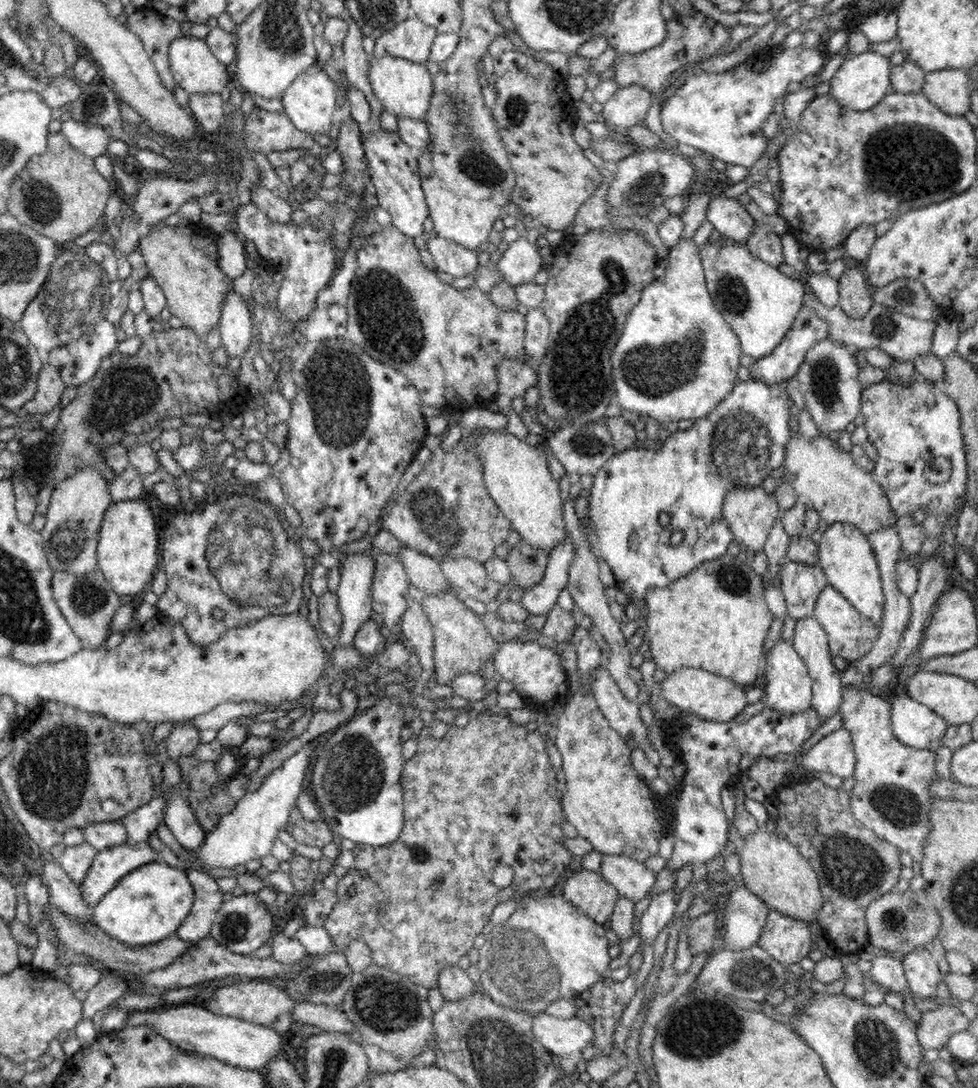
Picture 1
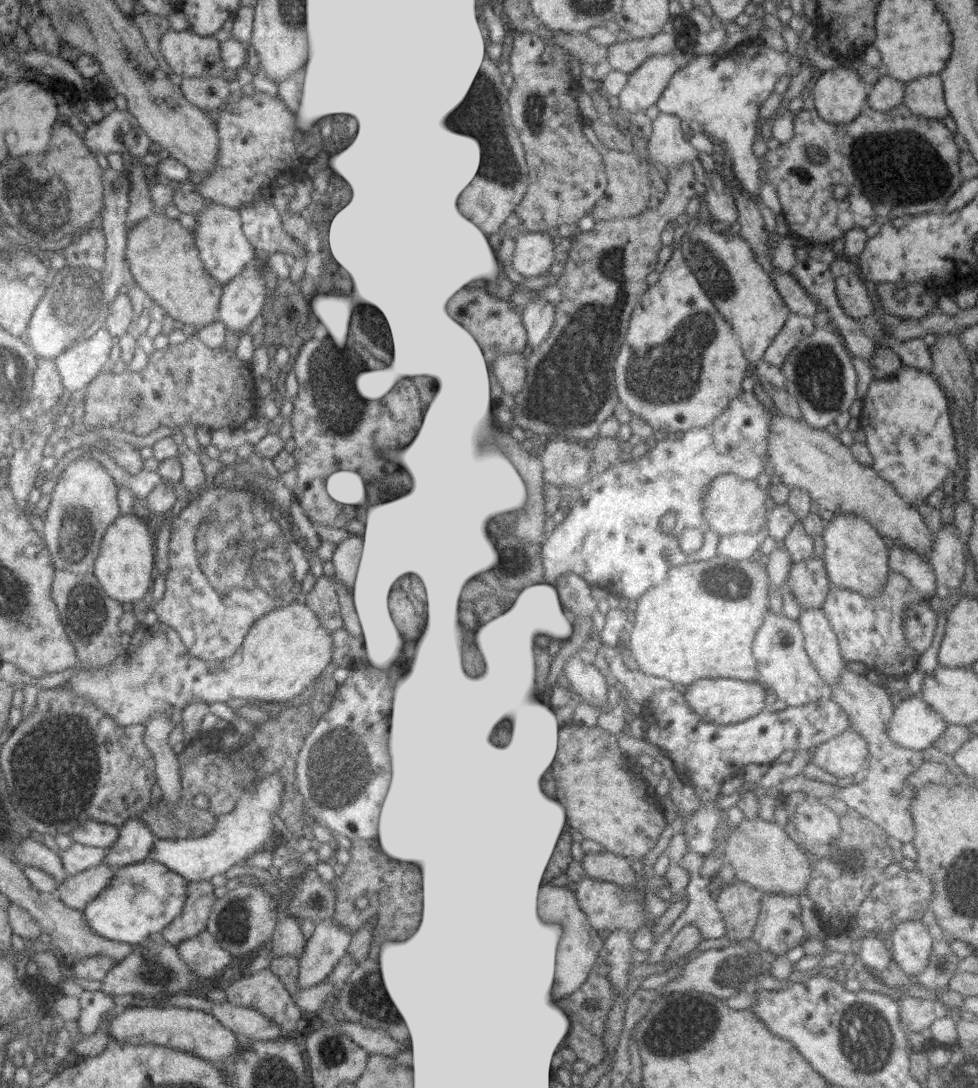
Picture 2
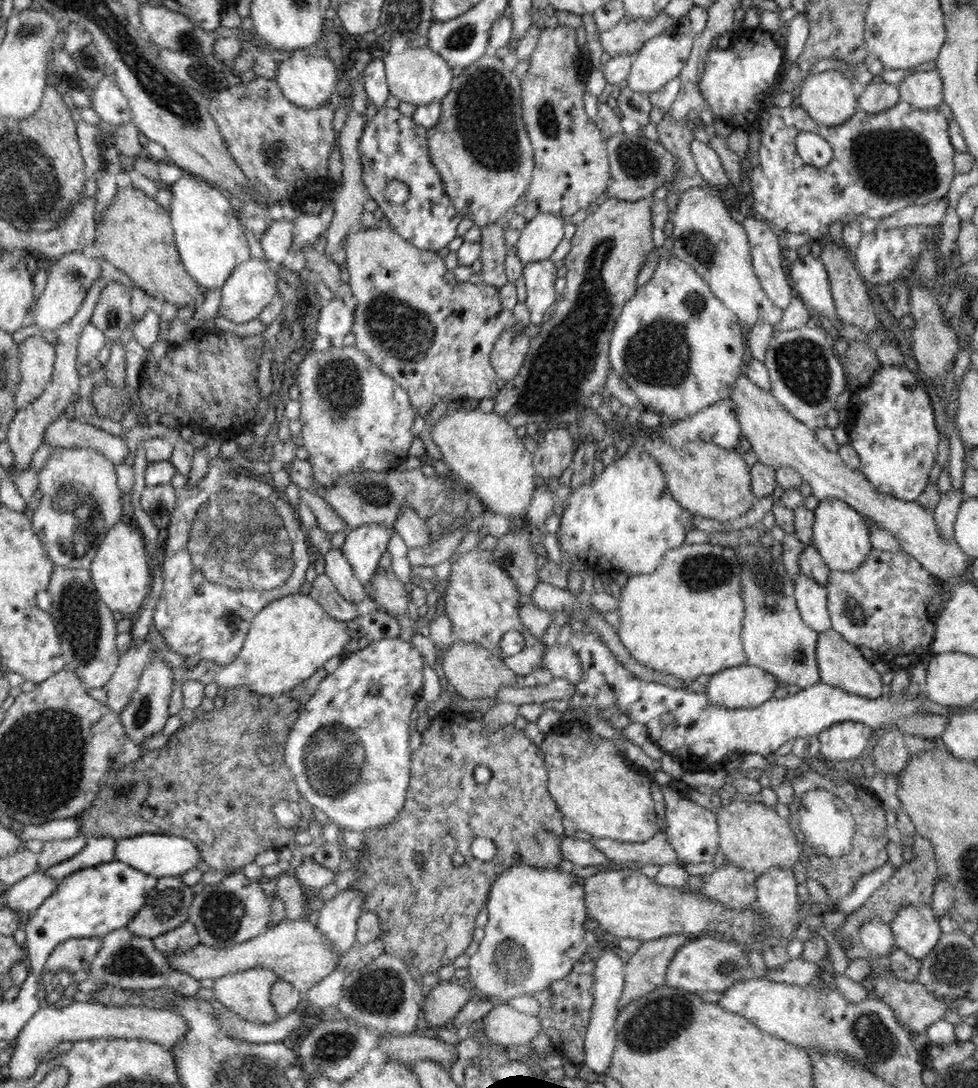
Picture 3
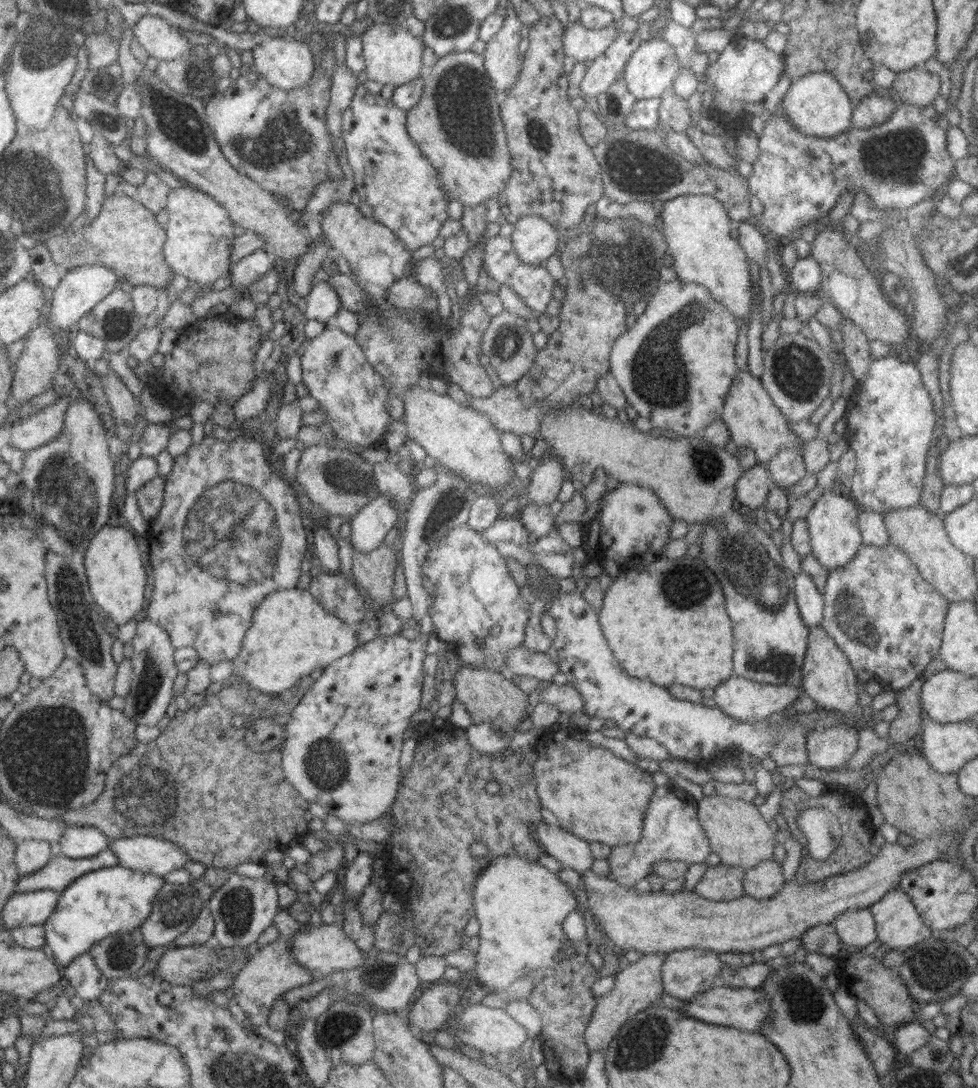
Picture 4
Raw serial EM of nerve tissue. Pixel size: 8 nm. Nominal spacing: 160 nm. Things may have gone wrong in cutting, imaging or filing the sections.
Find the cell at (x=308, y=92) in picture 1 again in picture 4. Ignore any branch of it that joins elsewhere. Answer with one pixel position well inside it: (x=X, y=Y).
(x=288, y=64)

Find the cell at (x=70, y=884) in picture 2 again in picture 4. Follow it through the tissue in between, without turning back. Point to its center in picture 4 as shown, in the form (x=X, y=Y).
(x=31, y=908)

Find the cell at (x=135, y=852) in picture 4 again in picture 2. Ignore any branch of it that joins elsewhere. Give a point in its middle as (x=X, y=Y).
(x=247, y=828)

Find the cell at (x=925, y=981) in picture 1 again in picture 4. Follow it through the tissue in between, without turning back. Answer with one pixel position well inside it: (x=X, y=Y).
(x=900, y=927)

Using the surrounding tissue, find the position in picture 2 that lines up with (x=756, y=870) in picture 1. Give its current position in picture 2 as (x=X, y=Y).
(x=757, y=865)

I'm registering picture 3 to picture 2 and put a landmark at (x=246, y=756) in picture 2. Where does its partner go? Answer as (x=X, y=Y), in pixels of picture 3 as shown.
(x=243, y=752)

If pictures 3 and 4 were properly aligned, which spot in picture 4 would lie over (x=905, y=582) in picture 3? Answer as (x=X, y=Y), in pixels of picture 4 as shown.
(x=906, y=594)

